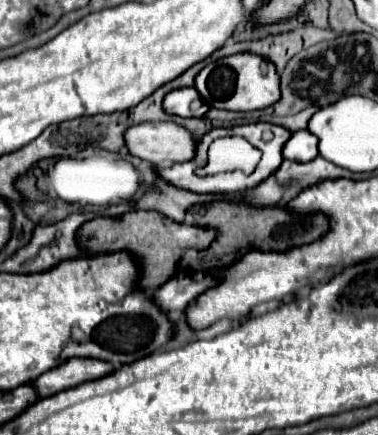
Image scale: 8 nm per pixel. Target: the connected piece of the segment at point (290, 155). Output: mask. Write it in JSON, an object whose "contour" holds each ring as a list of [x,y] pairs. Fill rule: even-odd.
{"contour":[[[310,130],[292,132],[292,136],[286,142],[282,154],[284,154],[286,160],[310,162],[310,160],[314,160],[318,156],[318,140]]]}

